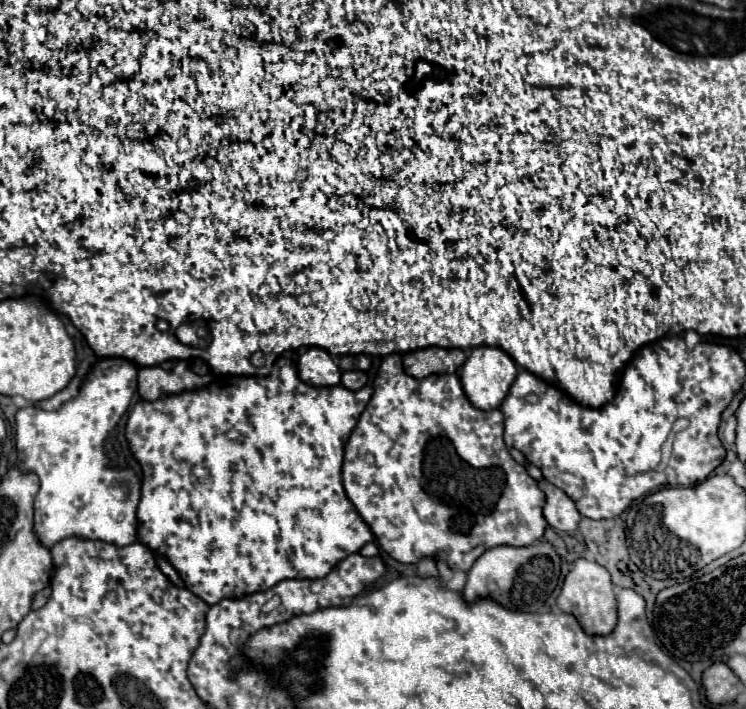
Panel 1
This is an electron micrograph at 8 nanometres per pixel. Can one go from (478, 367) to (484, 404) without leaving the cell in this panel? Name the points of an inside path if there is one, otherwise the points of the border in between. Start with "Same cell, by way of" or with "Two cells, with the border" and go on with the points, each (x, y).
Same cell, by way of (479, 396)

